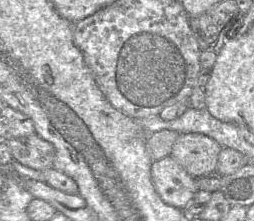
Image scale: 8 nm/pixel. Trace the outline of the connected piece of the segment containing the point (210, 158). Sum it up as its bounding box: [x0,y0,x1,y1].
[172,134,222,178]

